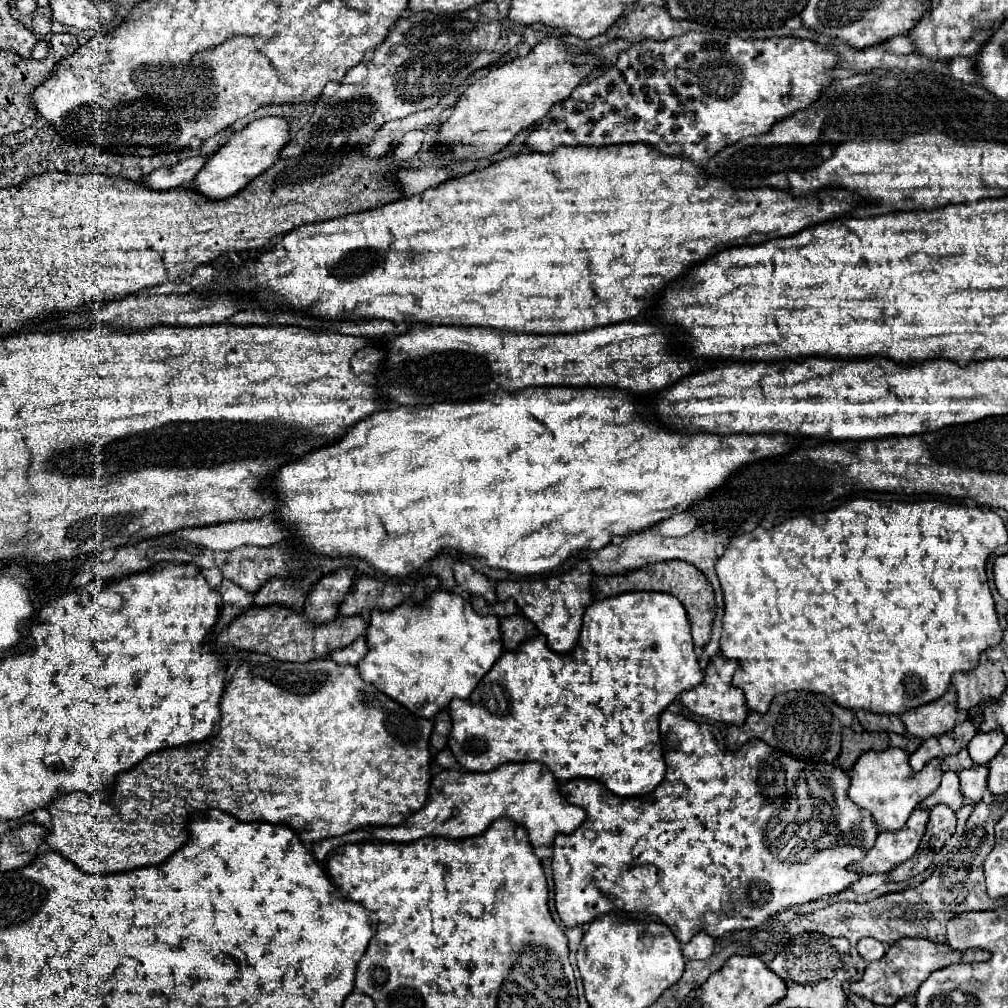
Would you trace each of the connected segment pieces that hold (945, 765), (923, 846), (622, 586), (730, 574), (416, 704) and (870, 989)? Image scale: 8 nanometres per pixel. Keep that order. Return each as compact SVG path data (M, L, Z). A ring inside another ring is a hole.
M963 748L963 750L961 750L959 754L955 754L955 756L943 758L943 762L941 762L943 772L947 772L947 770L959 772L959 770L965 770L965 768L971 768L971 766L973 766L973 762L971 762L971 758L969 758L967 748Z
M943 804L933 806L929 810L927 832L925 832L925 836L919 844L919 850L917 850L915 858L895 866L893 872L891 872L891 880L899 882L899 880L907 880L907 878L913 878L919 872L923 872L931 864L933 856L943 848L945 840L949 836L953 836L955 824L957 824L957 820L955 820L955 812L951 808L947 808Z
M669 560L669 562L657 562L657 564L647 564L645 568L627 572L627 574L617 574L617 576L597 576L593 580L591 592L593 598L613 598L617 594L625 592L635 592L635 590L647 590L647 592L667 592L673 594L683 602L687 608L689 620L691 620L691 630L693 630L693 642L695 646L707 646L711 640L711 630L713 630L713 620L715 620L715 594L703 572L699 572L693 564L687 564L683 560Z
M855 498L855 500L849 500L845 502L843 506L835 508L835 510L829 510L829 512L823 512L823 514L817 514L817 516L799 516L799 518L789 518L785 520L783 524L771 528L771 530L763 530L763 528L755 528L753 532L747 532L747 534L741 534L741 536L735 536L725 554L719 558L717 562L717 576L719 576L719 582L721 582L721 588L723 588L723 596L725 596L725 616L723 616L723 636L721 636L721 654L725 658L731 658L731 660L737 660L739 662L739 668L733 676L733 686L741 688L745 692L745 700L747 700L747 706L753 710L753 712L759 712L759 714L765 714L773 696L777 694L783 694L783 692L789 692L789 690L809 690L809 692L821 692L825 696L829 696L835 704L839 704L841 708L849 708L849 710L869 710L869 712L875 712L875 714L903 714L911 708L917 708L917 706L923 706L923 704L929 704L933 700L937 700L951 684L951 676L955 672L969 672L973 670L977 664L979 664L979 656L989 650L991 646L997 646L1001 640L1003 640L1003 628L999 624L999 618L997 618L997 612L995 612L995 602L993 602L993 596L991 596L991 590L989 590L989 584L987 584L987 574L985 574L985 562L989 558L989 554L993 554L993 550L997 546L1003 546L1007 542L1007 530L1005 530L1005 524L1003 520L993 512L983 512L981 508L967 508L967 506L949 506L948 503L944 503L938 500L925 500L920 502L887 502L887 504L881 504L881 502L875 502L875 500L869 500L869 498ZM915 680L919 682L919 686L911 686L909 682Z
M435 592L435 596L431 596L423 606L403 602L389 612L371 612L367 644L369 652L357 666L361 678L373 682L375 688L423 718L431 718L439 710L447 708L453 698L467 698L503 654L499 618L495 614L479 616L465 598L453 592Z
M901 938L901 940L897 940L897 944L893 944L893 950L889 950L883 958L867 964L863 978L859 982L851 984L851 992L859 994L863 998L869 998L875 1004L893 1006L903 996L915 994L917 988L921 986L921 982L927 980L931 972L945 968L949 964L957 964L957 962L985 962L989 958L991 958L989 950L957 952L957 950L949 948L947 944L935 944L935 942L923 940L923 938Z

